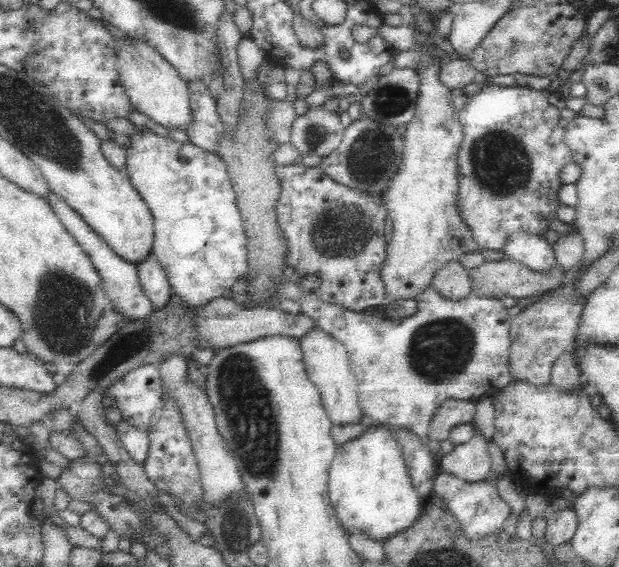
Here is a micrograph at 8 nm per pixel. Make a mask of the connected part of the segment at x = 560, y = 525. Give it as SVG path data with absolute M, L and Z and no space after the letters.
M572 505L550 512L546 518L544 527L546 542L556 548L571 542L579 523L578 514Z

